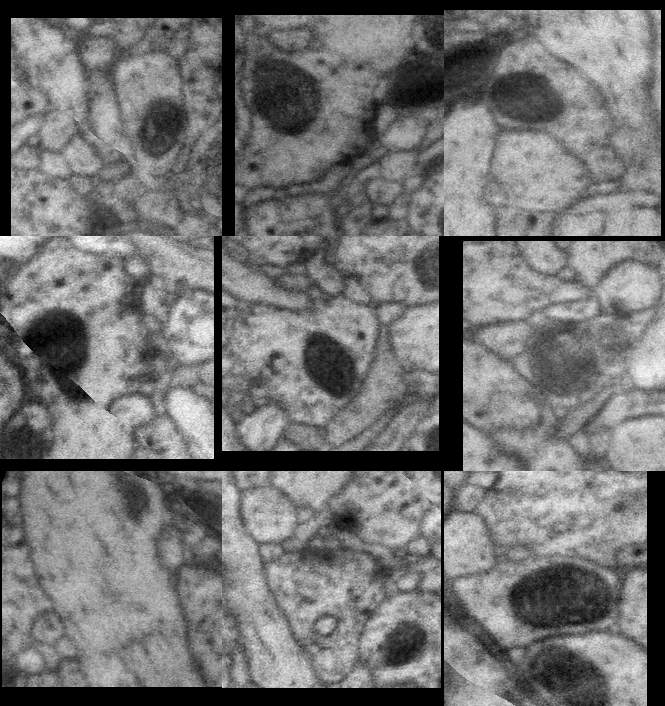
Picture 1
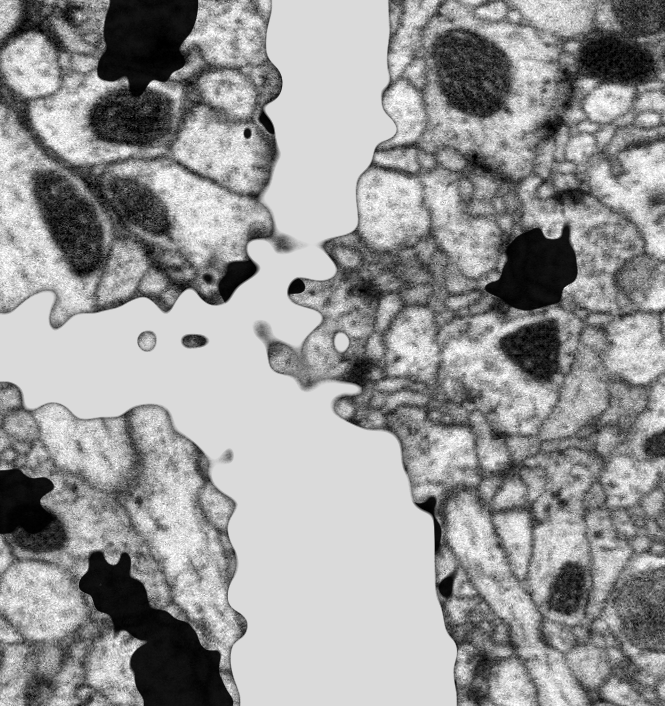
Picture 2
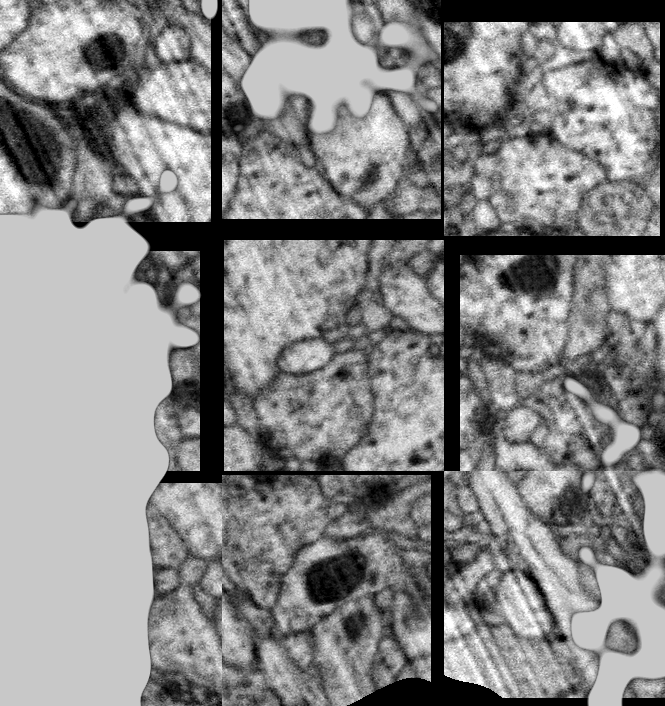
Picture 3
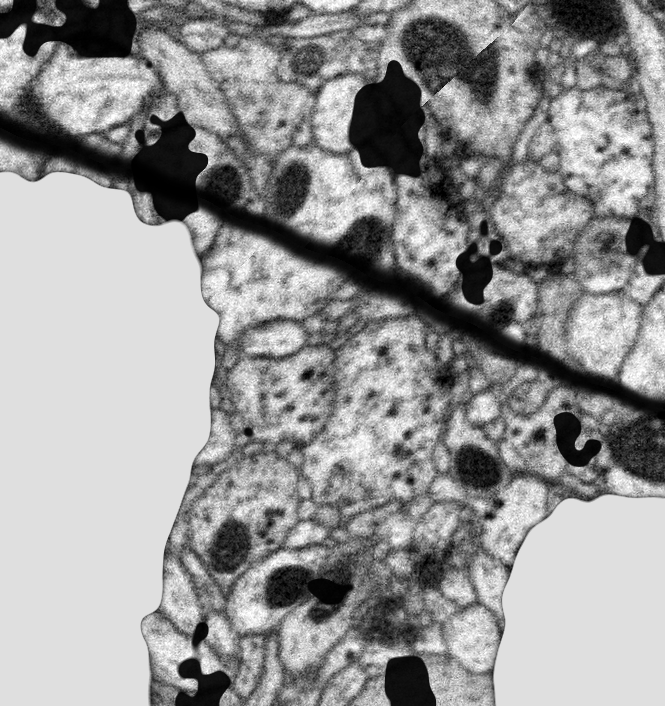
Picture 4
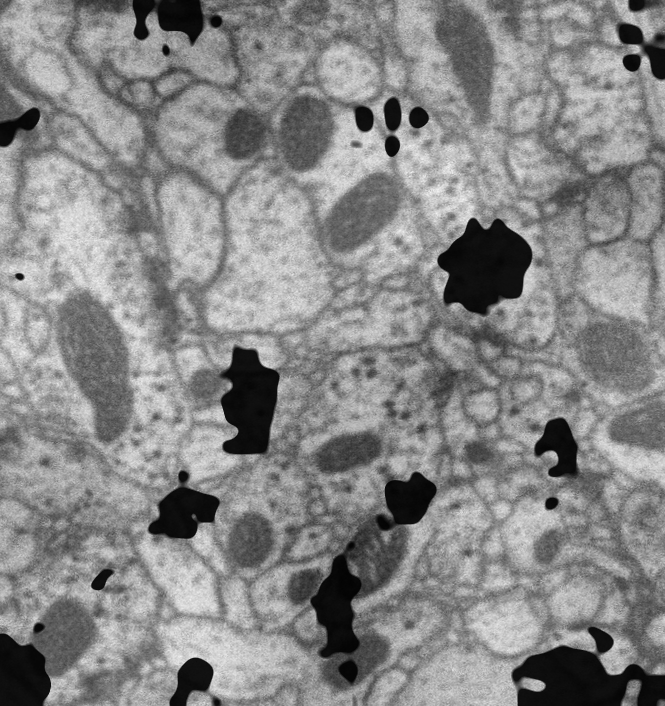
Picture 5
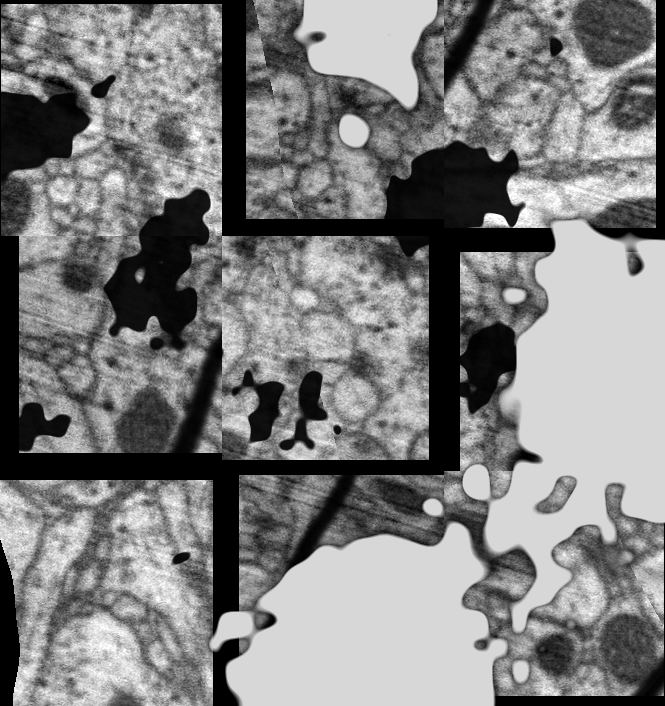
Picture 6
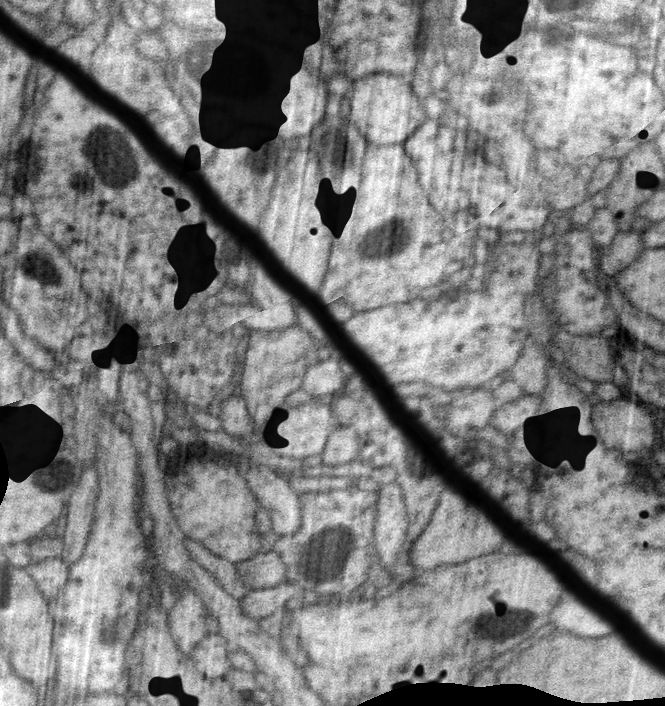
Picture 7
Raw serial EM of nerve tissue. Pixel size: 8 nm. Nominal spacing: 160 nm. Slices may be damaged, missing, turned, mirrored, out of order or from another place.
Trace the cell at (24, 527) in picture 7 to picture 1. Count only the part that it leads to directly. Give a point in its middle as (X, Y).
(538, 175)

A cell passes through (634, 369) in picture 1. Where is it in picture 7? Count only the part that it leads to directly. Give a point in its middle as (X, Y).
(386, 112)

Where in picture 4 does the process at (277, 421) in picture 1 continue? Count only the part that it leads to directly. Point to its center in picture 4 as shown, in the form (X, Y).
(389, 410)

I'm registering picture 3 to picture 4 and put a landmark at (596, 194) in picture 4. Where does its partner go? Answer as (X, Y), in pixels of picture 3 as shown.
(593, 160)

